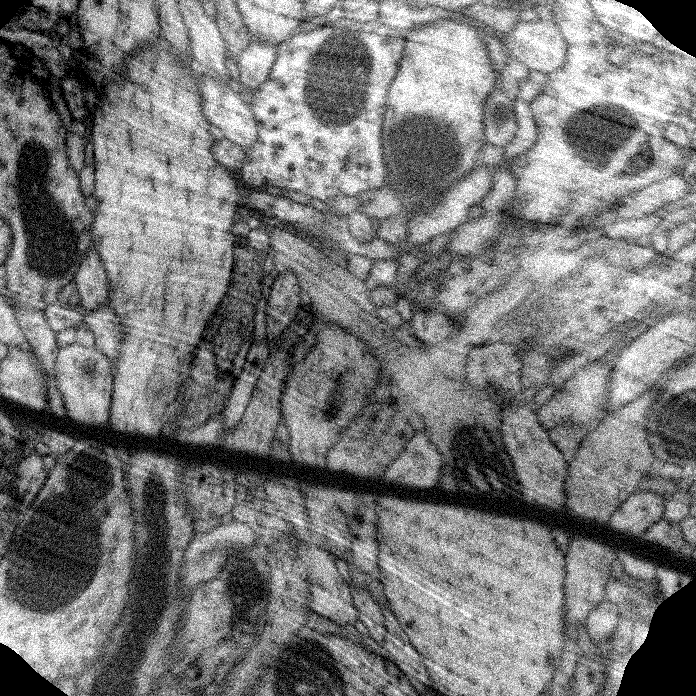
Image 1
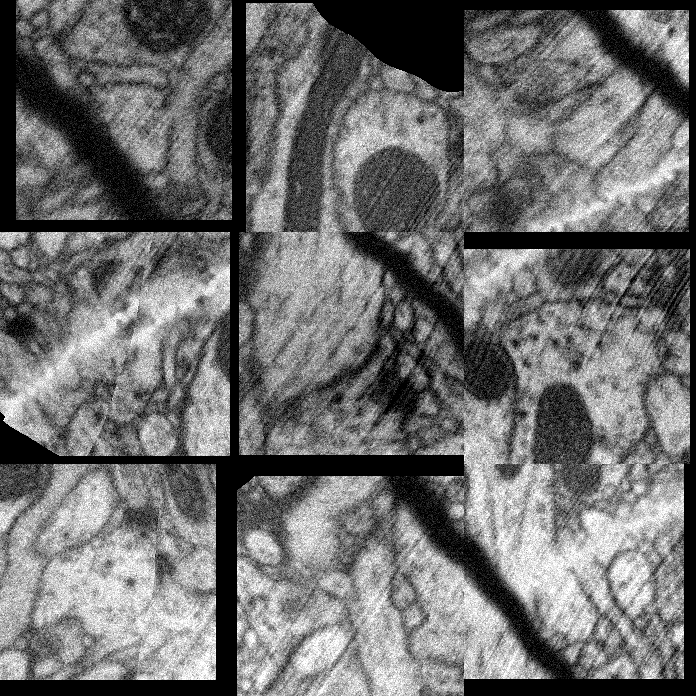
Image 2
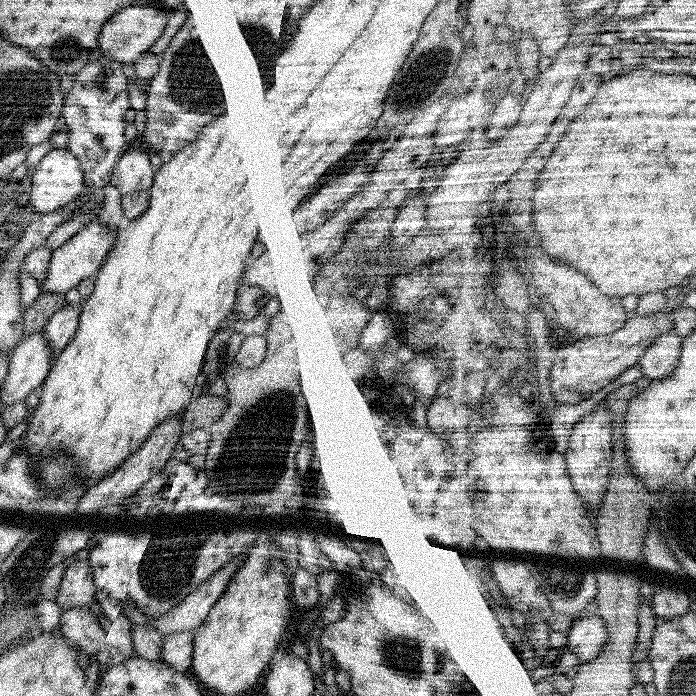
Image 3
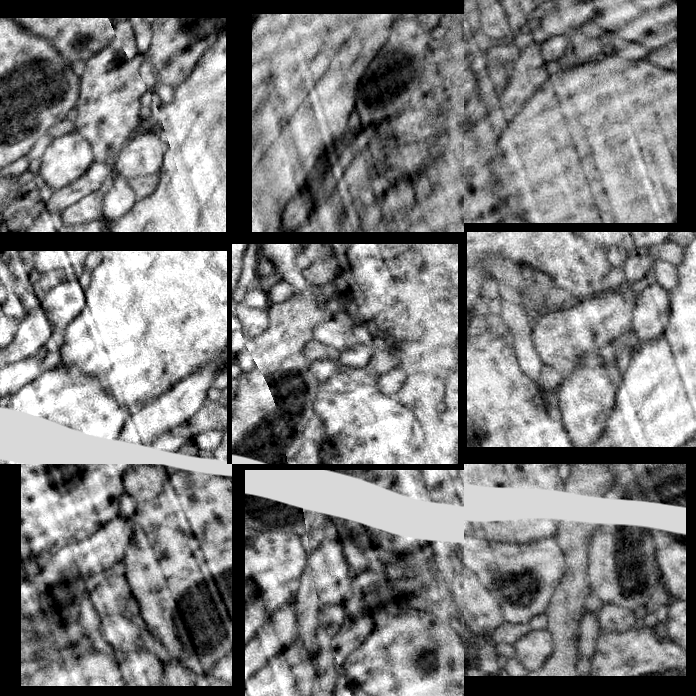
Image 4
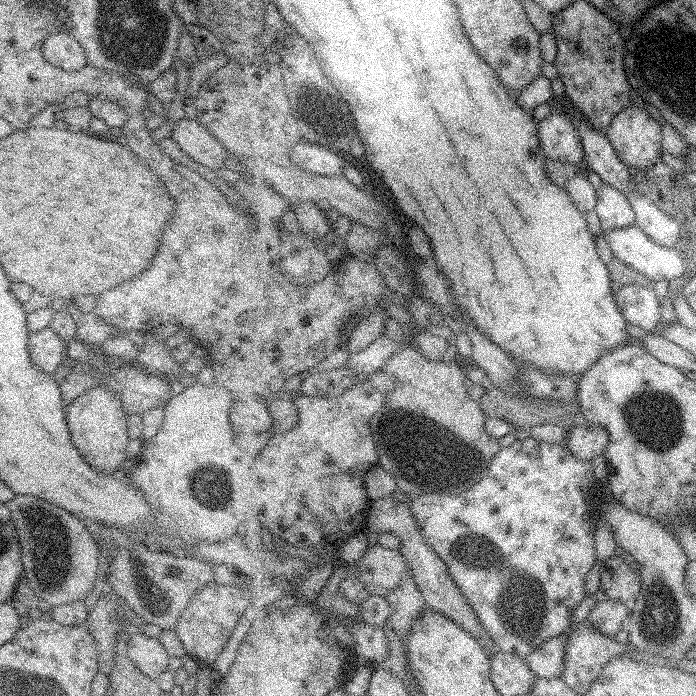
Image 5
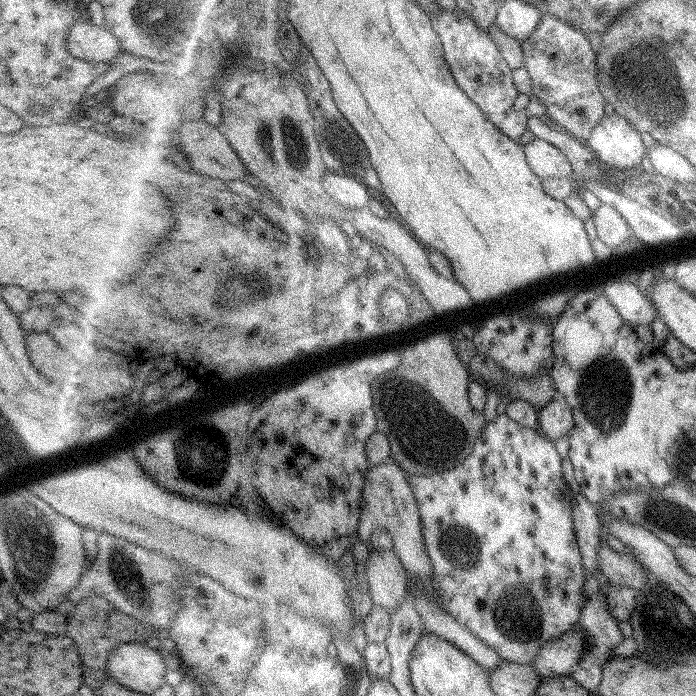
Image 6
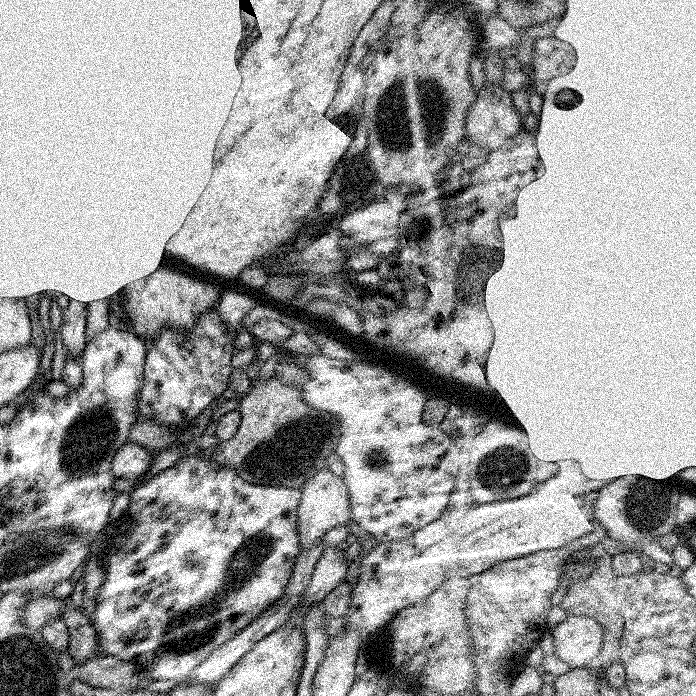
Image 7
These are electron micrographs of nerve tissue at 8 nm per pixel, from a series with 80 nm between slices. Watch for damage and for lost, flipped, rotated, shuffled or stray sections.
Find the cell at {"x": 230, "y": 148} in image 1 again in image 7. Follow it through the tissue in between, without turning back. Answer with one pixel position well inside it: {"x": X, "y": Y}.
{"x": 128, "y": 461}

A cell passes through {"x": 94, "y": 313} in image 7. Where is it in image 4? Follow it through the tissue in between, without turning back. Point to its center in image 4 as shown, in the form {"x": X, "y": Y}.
{"x": 9, "y": 379}

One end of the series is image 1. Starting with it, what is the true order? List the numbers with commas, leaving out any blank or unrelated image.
1, 2, 3, 4, 5, 6, 7

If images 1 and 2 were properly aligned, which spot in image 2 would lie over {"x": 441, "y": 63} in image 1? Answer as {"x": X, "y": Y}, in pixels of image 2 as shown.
{"x": 216, "y": 414}

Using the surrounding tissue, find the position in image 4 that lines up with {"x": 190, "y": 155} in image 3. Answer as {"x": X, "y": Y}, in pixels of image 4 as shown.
{"x": 191, "y": 93}

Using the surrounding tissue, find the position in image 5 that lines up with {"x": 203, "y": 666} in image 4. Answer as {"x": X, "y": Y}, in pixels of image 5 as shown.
{"x": 517, "y": 643}

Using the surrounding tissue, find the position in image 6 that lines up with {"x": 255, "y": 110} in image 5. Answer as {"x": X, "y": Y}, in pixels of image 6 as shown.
{"x": 280, "y": 126}

